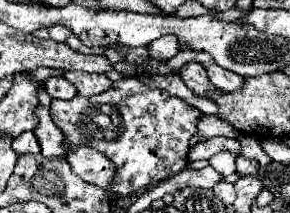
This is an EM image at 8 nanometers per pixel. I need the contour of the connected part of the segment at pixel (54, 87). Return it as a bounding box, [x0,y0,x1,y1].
[44,77,76,101]

